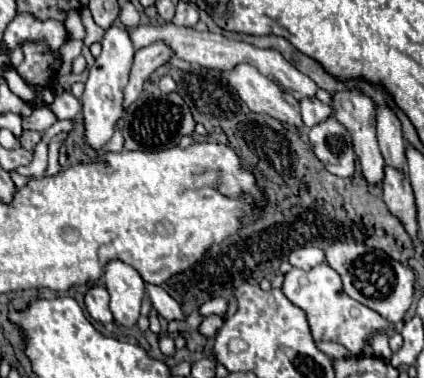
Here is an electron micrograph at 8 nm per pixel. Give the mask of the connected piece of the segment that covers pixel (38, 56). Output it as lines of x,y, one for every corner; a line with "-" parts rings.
22,44
24,48
24,62
16,68
18,74
36,90
36,86
48,86
50,82
50,64
54,62
54,54
42,52
38,44

